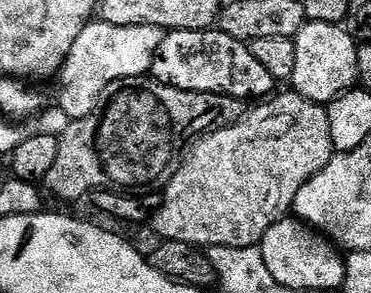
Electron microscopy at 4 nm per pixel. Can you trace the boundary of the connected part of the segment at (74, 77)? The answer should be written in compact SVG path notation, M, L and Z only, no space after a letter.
M101 19L92 20L91 24L85 27L85 31L77 35L77 43L73 43L67 62L57 74L57 82L59 81L57 105L61 111L65 111L72 121L81 119L89 115L89 111L93 111L101 91L105 91L109 83L126 77L150 74L151 64L163 35L164 30L152 25L117 27Z

